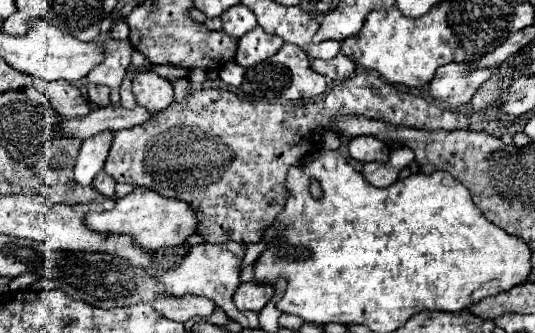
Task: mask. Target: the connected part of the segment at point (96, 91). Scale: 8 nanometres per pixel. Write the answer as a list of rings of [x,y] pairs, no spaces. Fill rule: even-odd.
[[[88,84],[88,100],[94,102],[96,106],[108,106],[110,104],[110,92],[104,86]]]

